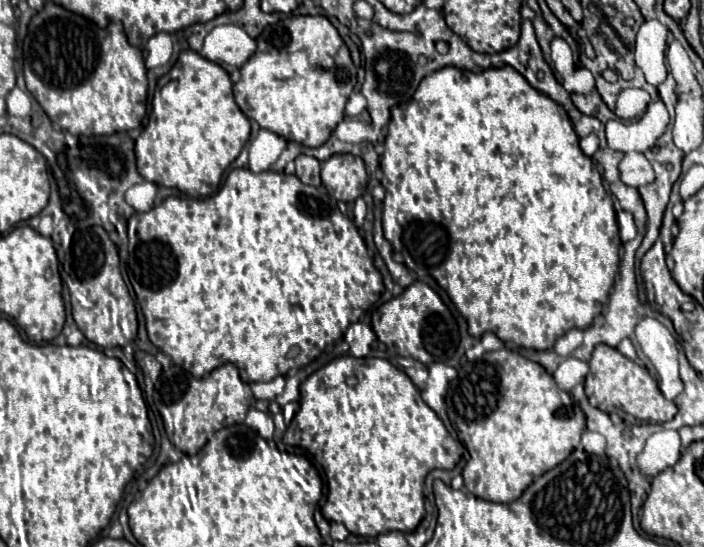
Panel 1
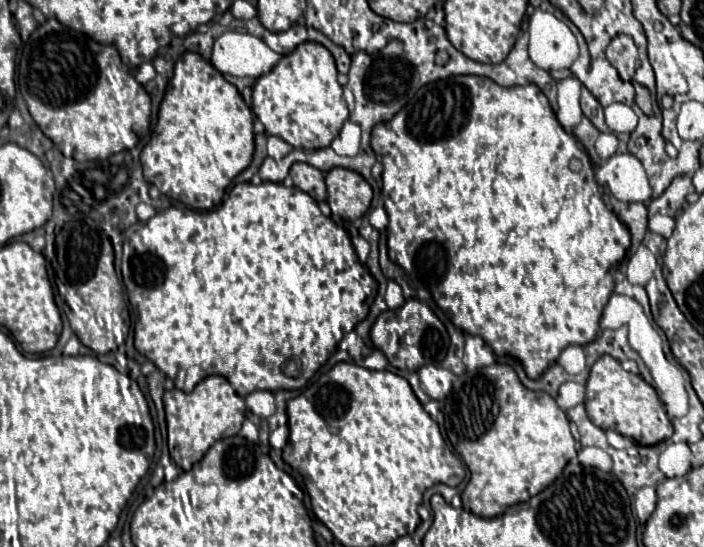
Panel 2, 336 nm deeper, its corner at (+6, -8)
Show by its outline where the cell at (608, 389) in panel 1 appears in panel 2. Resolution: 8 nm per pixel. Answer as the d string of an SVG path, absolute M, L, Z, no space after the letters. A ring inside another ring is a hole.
M602 356L590 368L590 378L586 382L586 412L590 420L602 430L616 430L636 444L654 446L672 436L672 424L658 400L656 390L644 382L640 376L626 372L618 360L612 356Z

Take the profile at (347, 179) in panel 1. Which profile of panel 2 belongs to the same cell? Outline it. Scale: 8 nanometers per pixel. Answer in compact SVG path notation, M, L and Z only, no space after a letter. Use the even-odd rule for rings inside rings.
M332 168L326 174L326 186L328 204L334 216L356 220L368 212L372 202L372 188L358 172L348 168Z

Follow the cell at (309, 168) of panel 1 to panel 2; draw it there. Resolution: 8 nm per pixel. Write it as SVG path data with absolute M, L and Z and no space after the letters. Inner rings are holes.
M294 164L290 168L290 178L296 188L308 192L316 202L326 200L326 186L324 186L324 174L310 166L310 164Z

